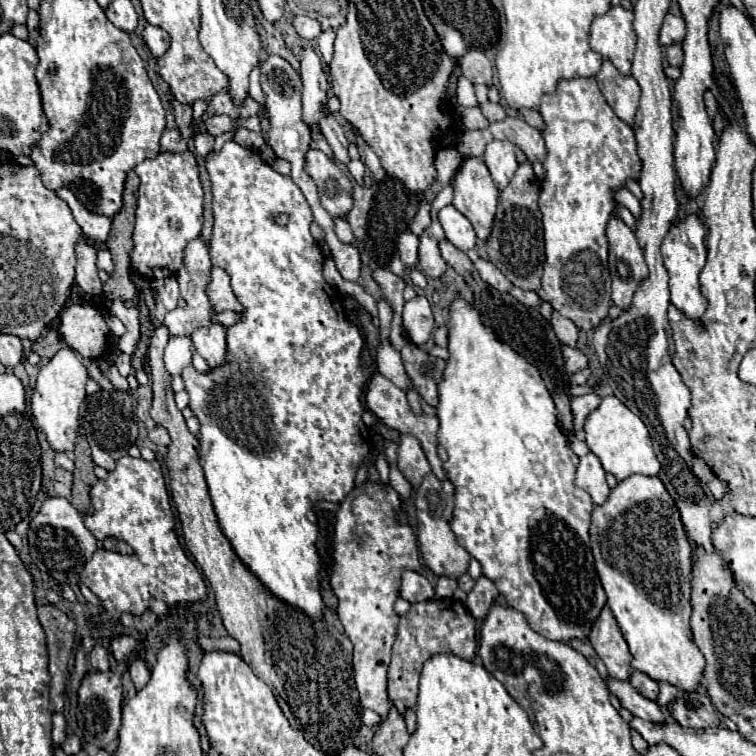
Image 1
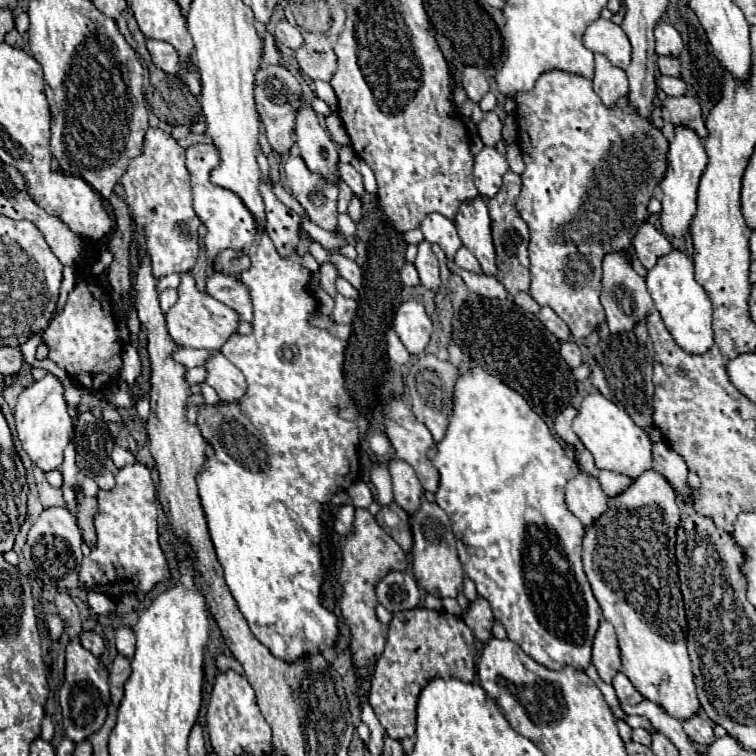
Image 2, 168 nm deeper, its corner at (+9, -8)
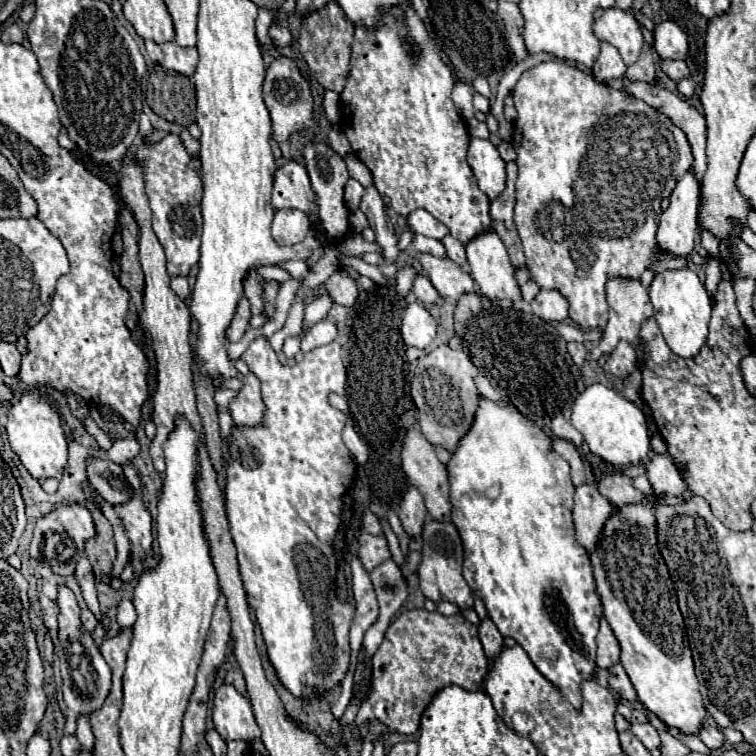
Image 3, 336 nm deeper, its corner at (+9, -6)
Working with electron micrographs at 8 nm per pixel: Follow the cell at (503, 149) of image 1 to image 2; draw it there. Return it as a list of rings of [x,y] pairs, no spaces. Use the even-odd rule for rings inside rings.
[[[484,146],[482,152],[474,158],[474,184],[484,198],[496,196],[502,186],[502,176],[510,170],[506,156],[496,148]]]

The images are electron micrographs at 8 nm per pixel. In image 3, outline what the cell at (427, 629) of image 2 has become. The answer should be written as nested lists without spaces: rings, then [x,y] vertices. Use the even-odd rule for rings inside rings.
[[[424,608],[400,612],[392,620],[380,648],[372,656],[372,666],[372,694],[356,714],[354,738],[358,738],[360,724],[372,718],[386,722],[394,732],[416,734],[428,702],[436,696],[434,692],[440,692],[450,684],[476,692],[482,690],[488,674],[488,660],[478,638],[478,628],[460,612],[442,616],[440,612],[428,612]]]

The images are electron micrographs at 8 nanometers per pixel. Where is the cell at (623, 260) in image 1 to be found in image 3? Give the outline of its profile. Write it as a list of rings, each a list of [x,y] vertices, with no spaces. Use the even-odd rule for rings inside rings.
[[[630,278],[610,280],[606,284],[608,298],[608,324],[604,328],[600,350],[610,354],[620,340],[636,344],[640,340],[640,326],[644,320],[654,316],[648,290]]]

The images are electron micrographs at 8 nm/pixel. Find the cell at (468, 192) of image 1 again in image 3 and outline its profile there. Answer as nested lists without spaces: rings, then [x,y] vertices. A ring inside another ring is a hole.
[[[486,232],[476,236],[466,244],[470,274],[478,284],[480,294],[490,300],[512,300],[520,302],[522,292],[516,282],[516,270],[510,264],[506,246],[496,232]]]

